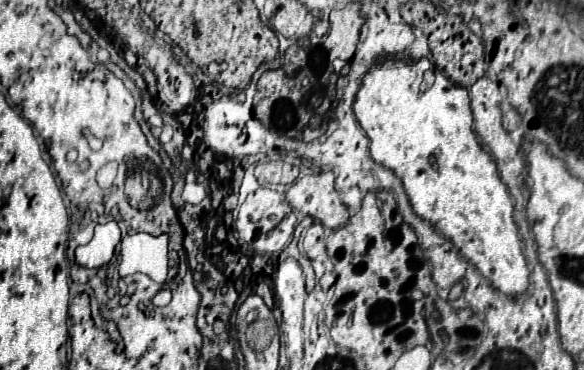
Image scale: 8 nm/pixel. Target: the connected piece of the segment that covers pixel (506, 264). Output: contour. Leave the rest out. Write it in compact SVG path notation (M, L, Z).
M391 58L375 64L363 76L353 110L371 140L373 160L393 170L403 182L413 210L445 234L459 248L459 252L477 266L495 290L505 296L525 294L531 284L531 272L523 254L517 224L513 220L513 200L499 176L495 160L479 144L473 132L473 114L467 88L455 84L445 74L437 74L435 66L427 58L421 58L419 62L413 62L411 58Z

